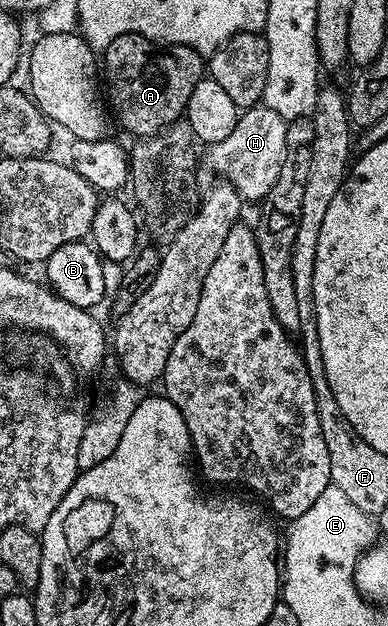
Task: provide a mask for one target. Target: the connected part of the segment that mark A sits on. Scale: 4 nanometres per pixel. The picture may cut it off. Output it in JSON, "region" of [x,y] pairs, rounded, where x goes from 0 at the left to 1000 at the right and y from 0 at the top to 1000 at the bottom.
{"region":[[[356,51],[317,54],[296,61],[286,73],[265,78],[265,89],[271,89],[271,99],[265,93],[265,134],[273,142],[281,139],[281,150],[276,144],[278,171],[289,184],[291,179],[302,184],[304,195],[343,217],[394,220],[443,206],[446,200],[459,196],[479,181],[492,147],[534,115],[531,97],[497,77],[469,70],[407,73],[376,58],[361,58]]]}

